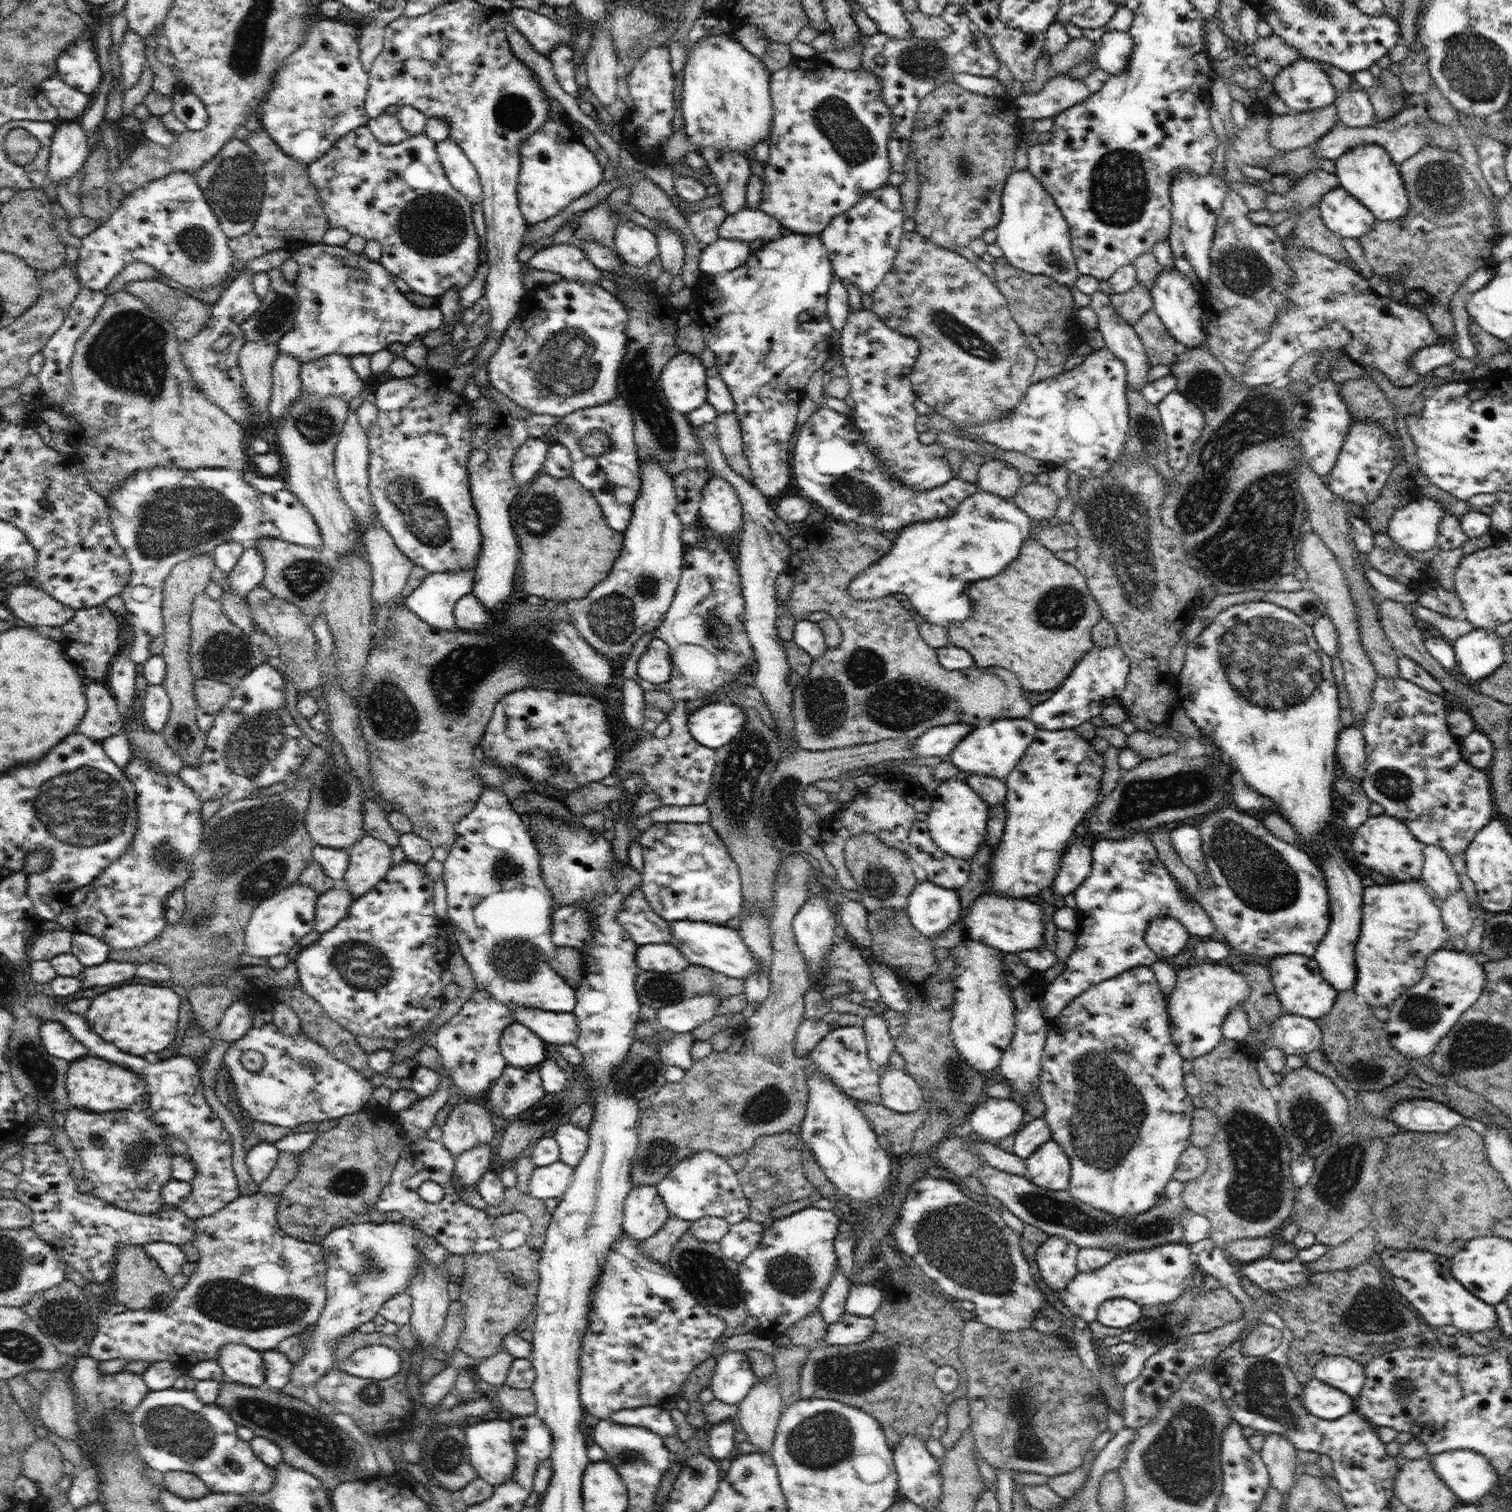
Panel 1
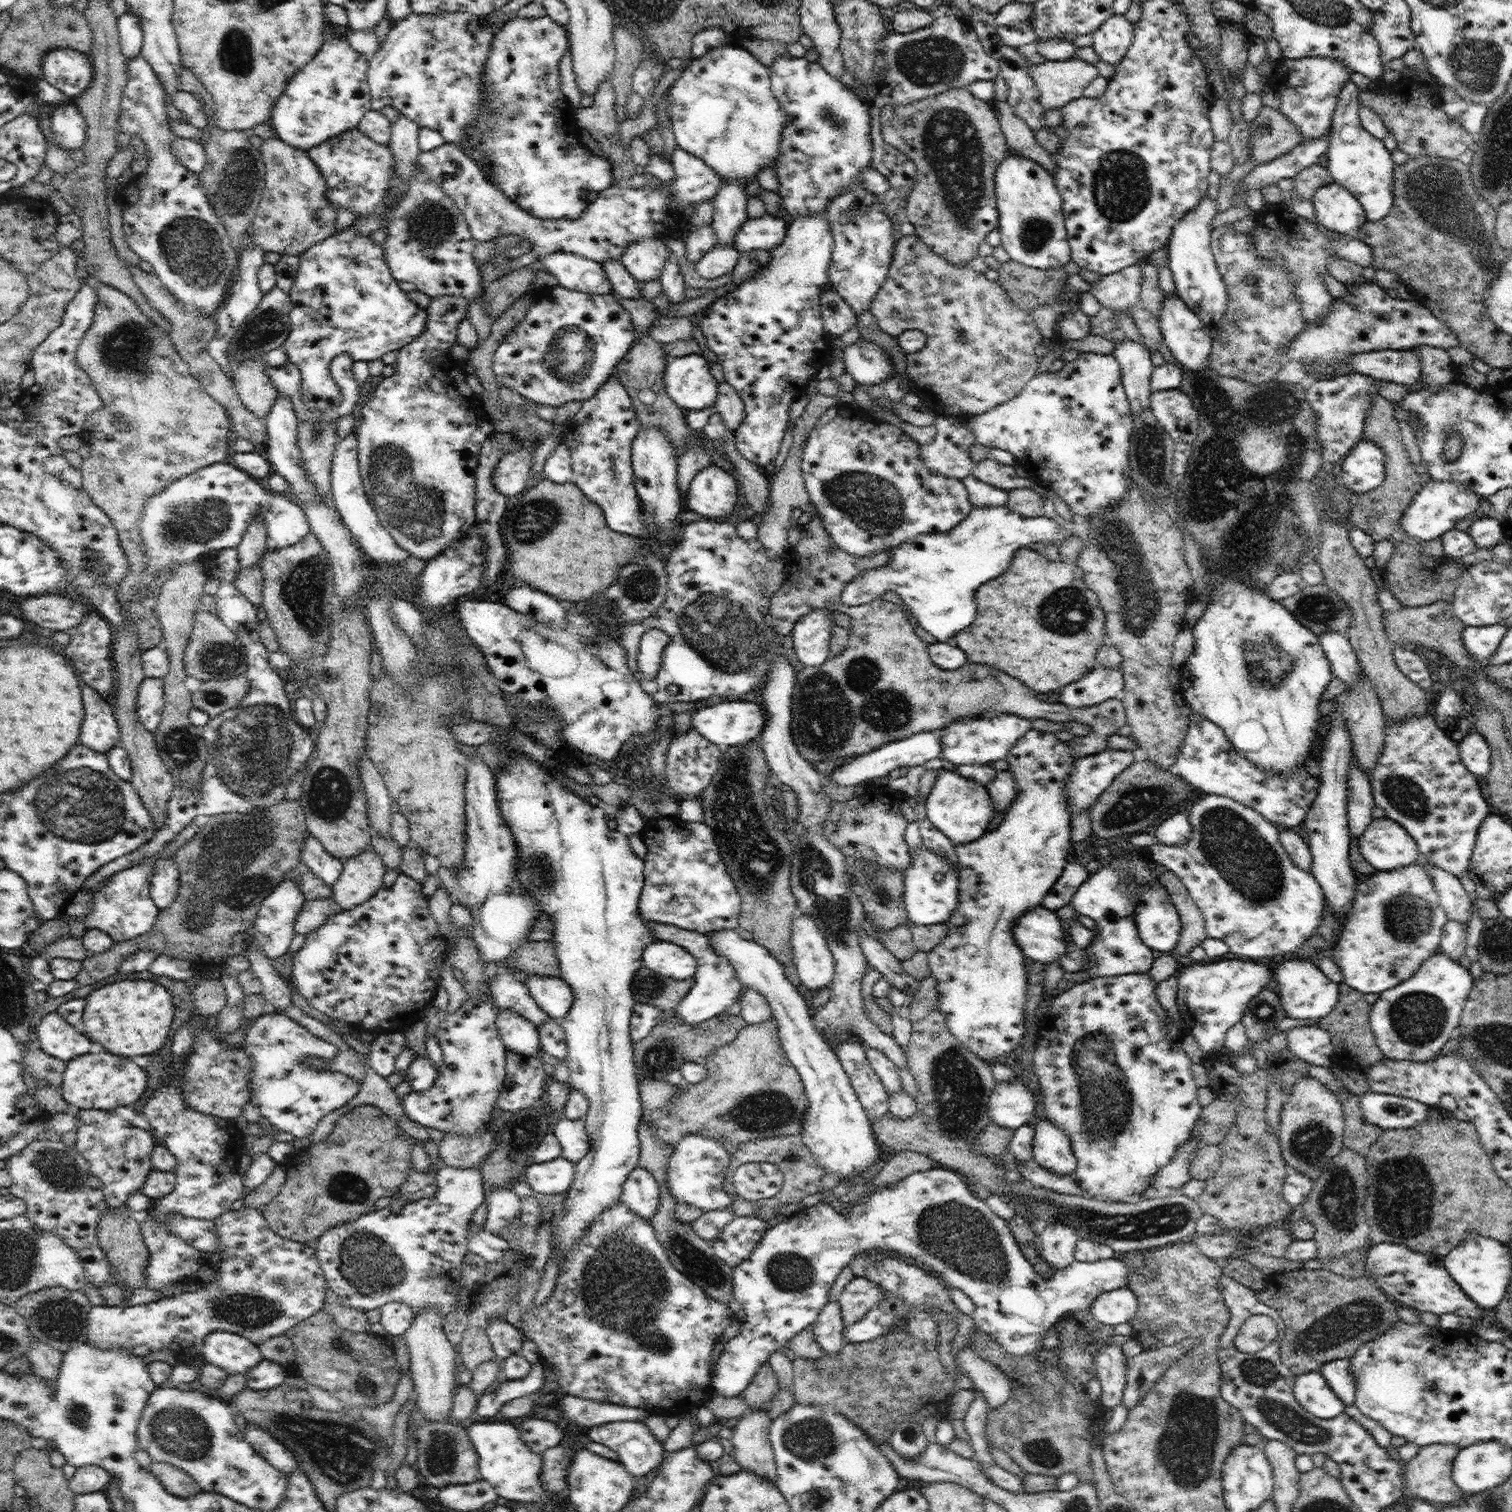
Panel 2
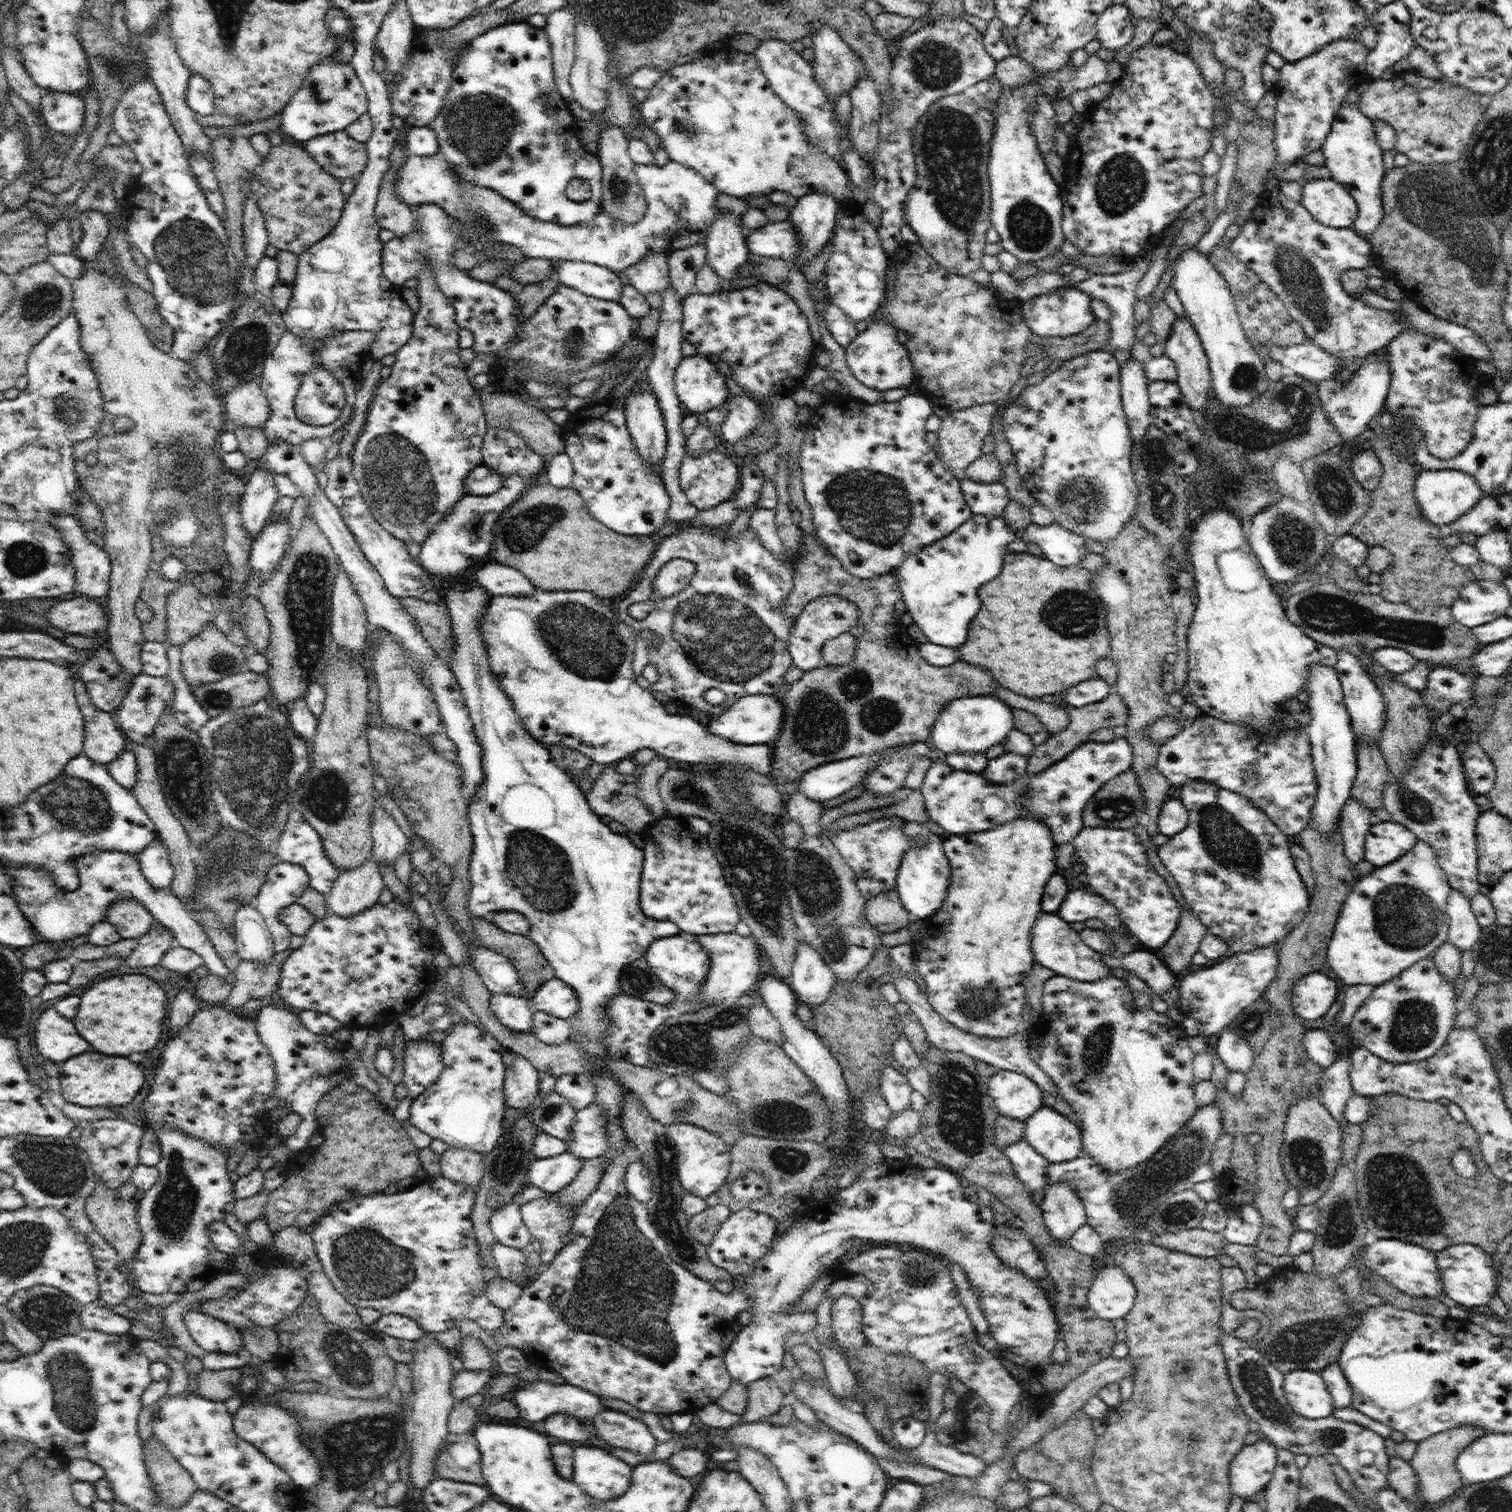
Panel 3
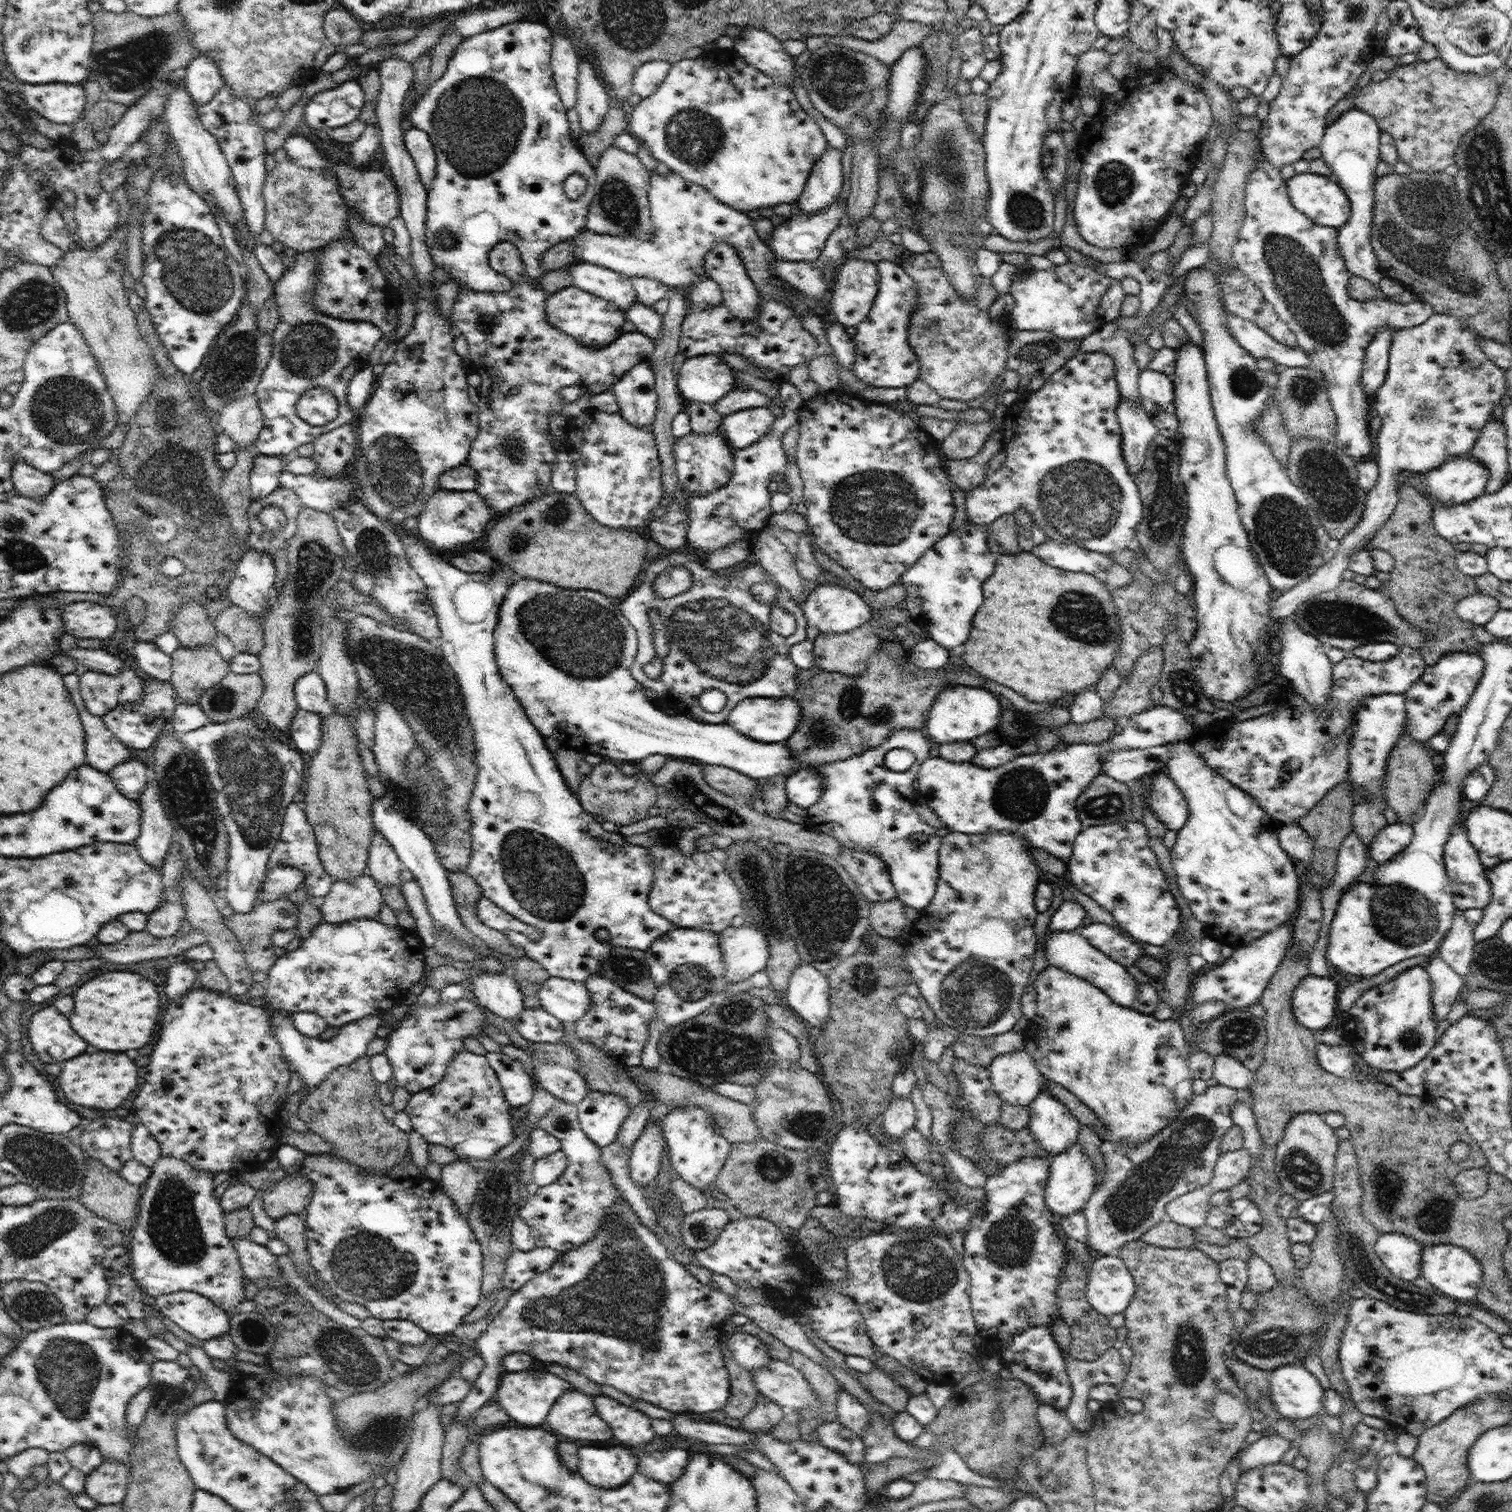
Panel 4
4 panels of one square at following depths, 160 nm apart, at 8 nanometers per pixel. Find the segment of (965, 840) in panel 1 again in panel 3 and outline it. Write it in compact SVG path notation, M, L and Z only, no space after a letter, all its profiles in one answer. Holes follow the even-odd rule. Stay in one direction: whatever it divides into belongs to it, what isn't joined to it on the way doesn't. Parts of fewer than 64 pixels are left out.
M1114 738L1114 741L1086 742L1070 752L1066 757L1054 764L1042 773L1030 775L1026 772L1020 779L1012 781L1010 785L998 785L988 781L982 774L969 771L958 771L951 768L947 762L932 763L924 781L922 791L925 807L929 818L944 829L945 835L966 835L977 832L987 831L994 827L1012 822L1022 817L1038 817L1044 821L1053 832L1052 840L1055 844L1068 844L1074 840L1075 836L1084 828L1083 810L1086 803L1106 785L1106 782L1130 770L1133 763L1133 749L1126 738Z

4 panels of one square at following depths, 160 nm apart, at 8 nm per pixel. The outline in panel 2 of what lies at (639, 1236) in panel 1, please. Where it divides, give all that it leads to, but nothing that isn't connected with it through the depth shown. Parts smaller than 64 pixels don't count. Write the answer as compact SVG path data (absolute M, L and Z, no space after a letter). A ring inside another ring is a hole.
M637 1166L627 1176L621 1200L634 1215L650 1223L660 1205L657 1180L645 1168Z

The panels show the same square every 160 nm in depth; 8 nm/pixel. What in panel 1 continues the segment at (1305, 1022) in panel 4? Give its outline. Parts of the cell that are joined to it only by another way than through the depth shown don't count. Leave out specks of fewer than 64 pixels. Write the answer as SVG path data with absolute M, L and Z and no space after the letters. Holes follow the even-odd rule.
M1300 954L1282 955L1272 960L1269 971L1284 1013L1308 1017L1316 1021L1332 1010L1338 992L1326 983L1313 957Z

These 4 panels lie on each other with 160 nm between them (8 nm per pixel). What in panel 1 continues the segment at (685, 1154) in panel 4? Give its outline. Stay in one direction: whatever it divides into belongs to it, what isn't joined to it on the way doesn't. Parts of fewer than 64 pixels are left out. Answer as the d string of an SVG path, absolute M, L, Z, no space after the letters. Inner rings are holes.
M701 1150L679 1160L657 1188L669 1215L690 1223L705 1217L719 1217L734 1225L750 1215L749 1202L742 1192L737 1172L726 1158L711 1150Z

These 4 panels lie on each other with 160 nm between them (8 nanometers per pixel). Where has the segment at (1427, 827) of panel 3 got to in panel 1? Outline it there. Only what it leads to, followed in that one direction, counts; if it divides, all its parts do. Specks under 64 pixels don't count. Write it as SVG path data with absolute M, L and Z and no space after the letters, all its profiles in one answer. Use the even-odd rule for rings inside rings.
M1376 677L1370 709L1361 728L1366 756L1362 787L1367 797L1380 804L1388 816L1403 822L1418 842L1425 846L1438 846L1454 858L1456 854L1465 854L1476 833L1495 816L1496 806L1487 772L1474 768L1462 758L1460 738L1452 736L1446 726L1448 707L1443 693L1428 692L1402 677Z

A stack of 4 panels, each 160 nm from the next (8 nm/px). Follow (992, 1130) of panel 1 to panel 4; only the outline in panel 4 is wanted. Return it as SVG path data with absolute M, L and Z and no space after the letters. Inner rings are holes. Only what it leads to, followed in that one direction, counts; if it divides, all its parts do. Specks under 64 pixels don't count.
M1025 1049L995 1056L987 1071L994 1092L1012 1106L1029 1106L1041 1093L1043 1074Z

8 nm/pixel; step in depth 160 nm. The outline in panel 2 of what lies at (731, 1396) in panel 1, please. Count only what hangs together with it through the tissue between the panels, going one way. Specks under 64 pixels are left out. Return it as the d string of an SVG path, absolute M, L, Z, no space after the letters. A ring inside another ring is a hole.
M934 1165L930 1170L915 1172L910 1174L904 1180L896 1185L888 1185L888 1187L882 1187L882 1189L874 1189L874 1193L870 1197L860 1197L858 1201L854 1201L850 1198L848 1204L850 1207L844 1209L832 1208L823 1202L816 1204L816 1206L810 1206L810 1208L802 1208L801 1211L790 1215L788 1220L784 1220L780 1223L772 1223L769 1230L766 1232L764 1238L760 1240L757 1248L754 1248L754 1252L742 1260L742 1264L736 1266L733 1269L733 1295L735 1299L742 1304L745 1316L741 1320L740 1334L735 1338L732 1338L729 1342L724 1343L724 1349L720 1355L720 1358L716 1362L715 1373L711 1380L711 1385L714 1394L721 1394L722 1396L742 1396L743 1392L748 1388L750 1381L754 1378L756 1371L762 1366L762 1364L768 1362L770 1354L773 1352L782 1350L792 1340L792 1338L798 1336L800 1332L804 1332L806 1328L811 1327L817 1320L820 1311L825 1307L828 1302L828 1294L838 1275L844 1270L844 1268L852 1261L852 1258L859 1253L870 1250L881 1248L886 1251L891 1251L894 1255L904 1257L905 1259L916 1262L926 1269L936 1273L942 1278L948 1288L954 1287L958 1290L962 1290L964 1294L967 1294L972 1302L975 1304L975 1310L971 1314L974 1319L977 1329L984 1332L986 1336L992 1338L994 1342L998 1342L1005 1348L1007 1353L1011 1355L1025 1355L1033 1353L1040 1348L1043 1348L1043 1342L1046 1340L1046 1334L1055 1328L1058 1324L1058 1320L1066 1313L1071 1310L1088 1310L1092 1308L1093 1300L1099 1294L1103 1292L1112 1292L1116 1288L1122 1288L1123 1286L1128 1287L1130 1268L1126 1268L1126 1264L1122 1260L1116 1260L1114 1258L1103 1259L1095 1261L1094 1263L1082 1263L1074 1260L1073 1264L1070 1264L1067 1268L1062 1270L1054 1271L1054 1274L1049 1280L1046 1280L1042 1275L1038 1275L1032 1264L1022 1255L1019 1244L1016 1242L1012 1232L1008 1226L1008 1221L1003 1220L1000 1216L997 1216L984 1201L979 1200L976 1194L972 1190L972 1186L966 1182L966 1180L957 1172L950 1170L950 1168L944 1168L943 1166Z

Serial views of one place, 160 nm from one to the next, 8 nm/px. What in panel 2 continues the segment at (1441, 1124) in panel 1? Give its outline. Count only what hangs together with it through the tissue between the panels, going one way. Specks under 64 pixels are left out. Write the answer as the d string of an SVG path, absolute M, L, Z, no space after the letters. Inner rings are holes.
M1369 1090L1359 1103L1364 1120L1383 1129L1412 1128L1429 1118L1429 1105L1410 1097Z

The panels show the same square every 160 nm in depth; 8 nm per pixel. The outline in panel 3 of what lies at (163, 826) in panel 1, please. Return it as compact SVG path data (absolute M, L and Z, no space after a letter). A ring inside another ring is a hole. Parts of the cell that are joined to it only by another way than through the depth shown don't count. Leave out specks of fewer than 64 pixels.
M118 899L110 905L103 920L113 924L122 939L139 939L156 921L143 904L134 899Z

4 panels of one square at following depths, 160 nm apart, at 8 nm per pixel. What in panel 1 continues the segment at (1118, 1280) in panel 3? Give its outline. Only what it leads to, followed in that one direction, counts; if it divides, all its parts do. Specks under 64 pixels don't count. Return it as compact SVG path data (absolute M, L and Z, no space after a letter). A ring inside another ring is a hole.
M1114 1297L1099 1306L1097 1320L1106 1327L1123 1329L1139 1321L1142 1309L1132 1299Z

